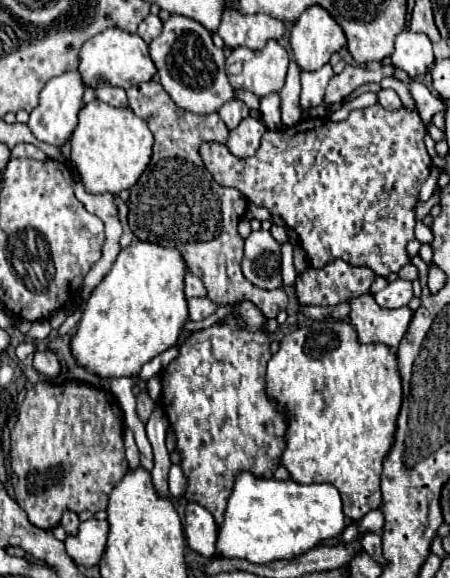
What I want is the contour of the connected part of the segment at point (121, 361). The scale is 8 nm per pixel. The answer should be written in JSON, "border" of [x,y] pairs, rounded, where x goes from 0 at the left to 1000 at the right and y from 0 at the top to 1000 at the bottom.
{"border":[[[293,417],[289,427],[271,431],[249,465],[236,472],[236,479],[200,510],[191,538],[173,555],[169,576],[160,580],[156,604],[169,628],[218,652],[236,656],[293,652],[311,642],[320,628],[329,628],[333,621],[382,600],[396,590],[409,559],[418,555],[418,528],[409,514],[409,472],[413,472],[413,455],[391,431],[369,431],[329,417]]]}

